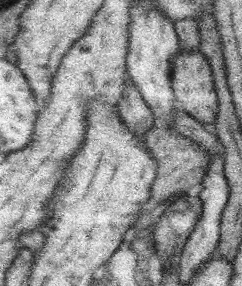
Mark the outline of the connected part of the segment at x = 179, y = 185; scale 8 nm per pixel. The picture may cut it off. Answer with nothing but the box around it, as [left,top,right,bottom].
[143,128,209,208]

